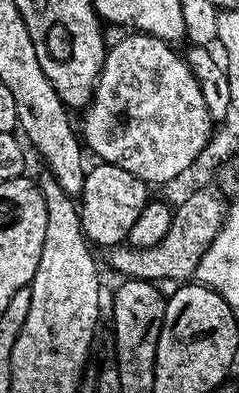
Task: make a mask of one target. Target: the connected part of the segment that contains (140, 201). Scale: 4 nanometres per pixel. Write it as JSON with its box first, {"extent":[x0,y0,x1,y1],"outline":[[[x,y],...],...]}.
{"extent":[78,163,150,247],"outline":[[[96,163],[84,174],[84,187],[78,195],[80,222],[84,236],[93,246],[111,247],[127,242],[130,227],[138,220],[138,215],[150,200],[148,182],[138,179],[138,175],[130,175],[130,171],[122,171],[122,167]]]}

